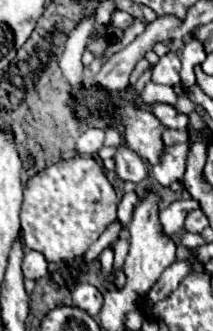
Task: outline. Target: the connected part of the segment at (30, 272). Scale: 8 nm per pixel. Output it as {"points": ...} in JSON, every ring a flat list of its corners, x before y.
{"points":[[26,250,24,260,22,260,22,272,24,272,24,278,30,278,30,280,40,280,40,278,48,272,46,258,44,258,40,252]]}

